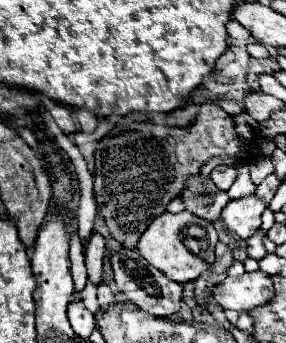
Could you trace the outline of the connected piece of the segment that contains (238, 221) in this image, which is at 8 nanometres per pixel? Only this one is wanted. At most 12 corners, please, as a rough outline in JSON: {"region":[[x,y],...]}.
{"region":[[255,195],[233,199],[221,219],[239,239],[261,227],[267,205]]}

